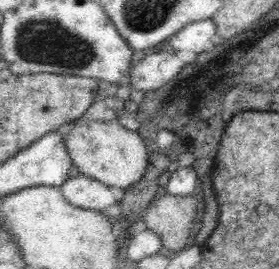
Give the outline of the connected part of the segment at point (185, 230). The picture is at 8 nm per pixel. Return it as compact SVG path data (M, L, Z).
M160 193L142 213L145 228L159 237L169 251L180 251L191 239L197 201L191 195L173 196Z

